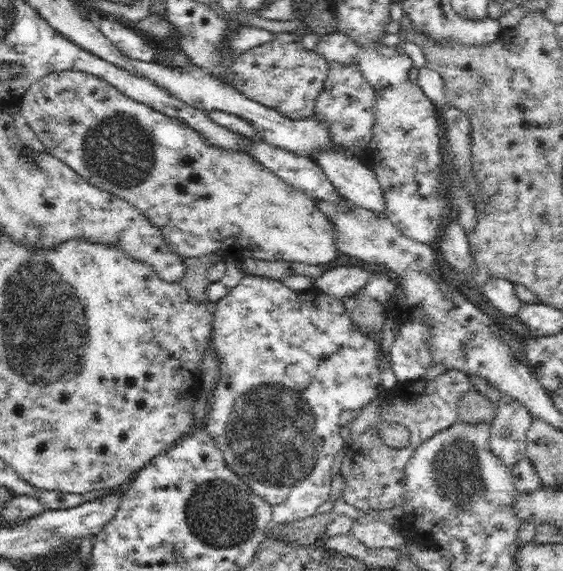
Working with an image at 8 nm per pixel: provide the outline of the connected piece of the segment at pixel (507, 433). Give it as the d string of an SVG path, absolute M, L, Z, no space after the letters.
M518 400L497 405L492 420L489 448L509 468L514 467L526 455L526 432L532 419L527 407Z

